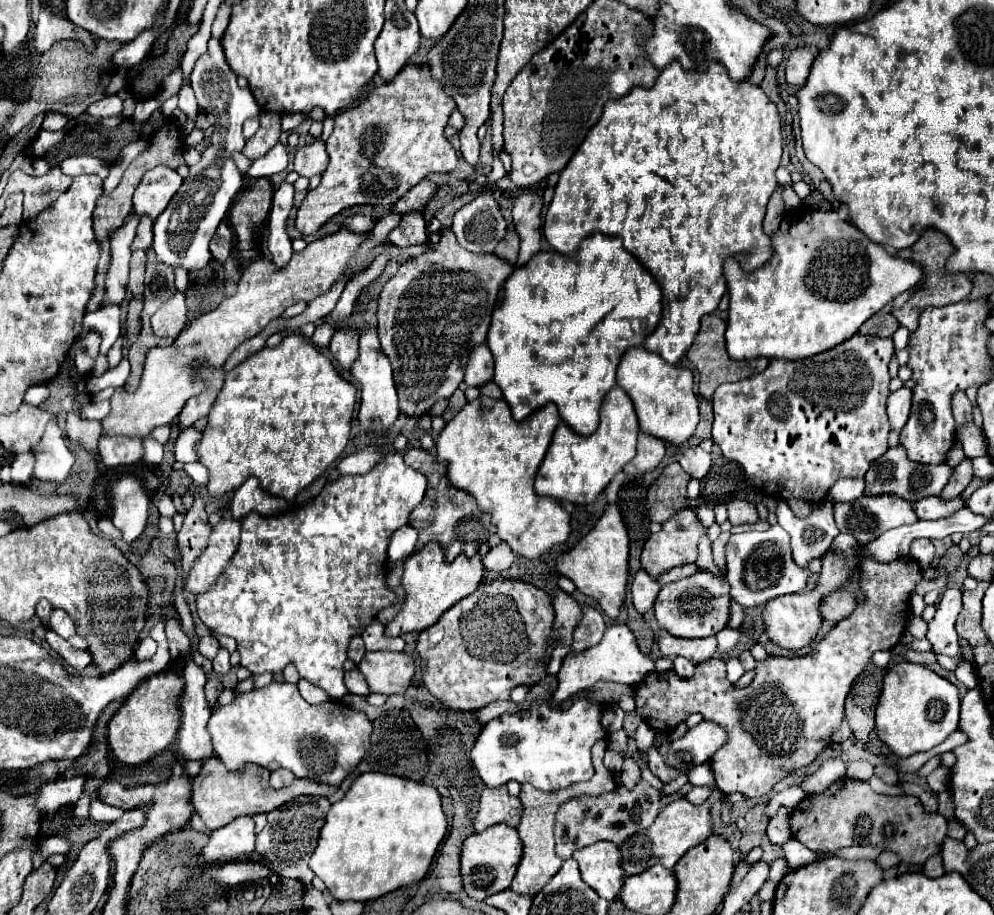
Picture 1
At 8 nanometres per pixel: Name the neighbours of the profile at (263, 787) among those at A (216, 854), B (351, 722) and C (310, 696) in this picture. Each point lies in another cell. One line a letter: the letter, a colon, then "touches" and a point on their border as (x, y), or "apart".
A: touches (232, 821)
B: touches (238, 769)
C: apart

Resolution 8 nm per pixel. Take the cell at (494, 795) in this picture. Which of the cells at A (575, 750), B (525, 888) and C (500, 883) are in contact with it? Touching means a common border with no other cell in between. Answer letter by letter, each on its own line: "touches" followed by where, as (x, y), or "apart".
A: touches (496, 787)
B: touches (522, 810)
C: touches (496, 823)

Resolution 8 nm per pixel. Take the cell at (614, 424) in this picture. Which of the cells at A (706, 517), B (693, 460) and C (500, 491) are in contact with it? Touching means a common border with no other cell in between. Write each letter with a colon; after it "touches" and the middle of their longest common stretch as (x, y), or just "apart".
A: apart
B: apart
C: touches (540, 465)

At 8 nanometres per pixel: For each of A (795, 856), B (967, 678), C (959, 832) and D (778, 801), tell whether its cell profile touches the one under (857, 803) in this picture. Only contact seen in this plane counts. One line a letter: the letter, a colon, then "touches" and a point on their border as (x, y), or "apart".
A: touches (803, 844)
B: apart
C: touches (947, 827)
D: touches (798, 803)

